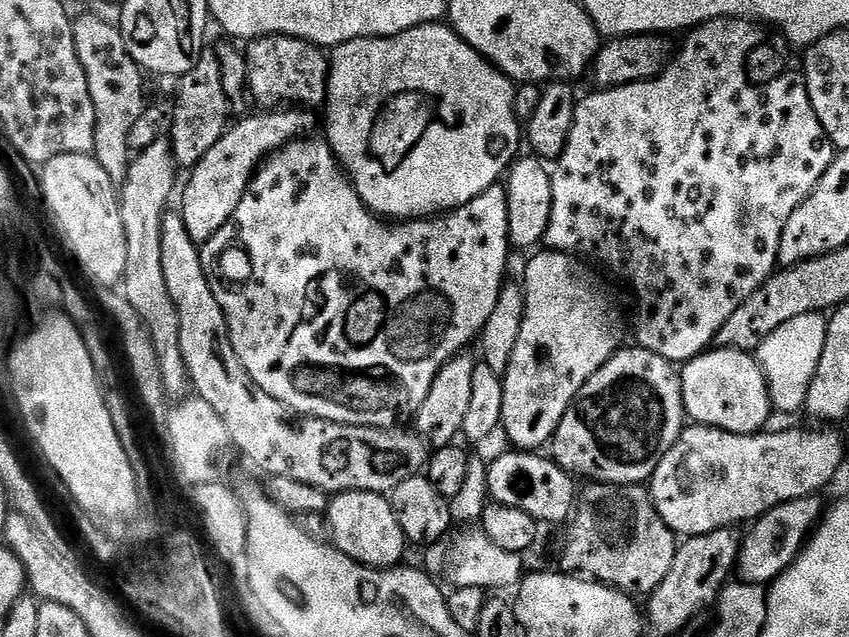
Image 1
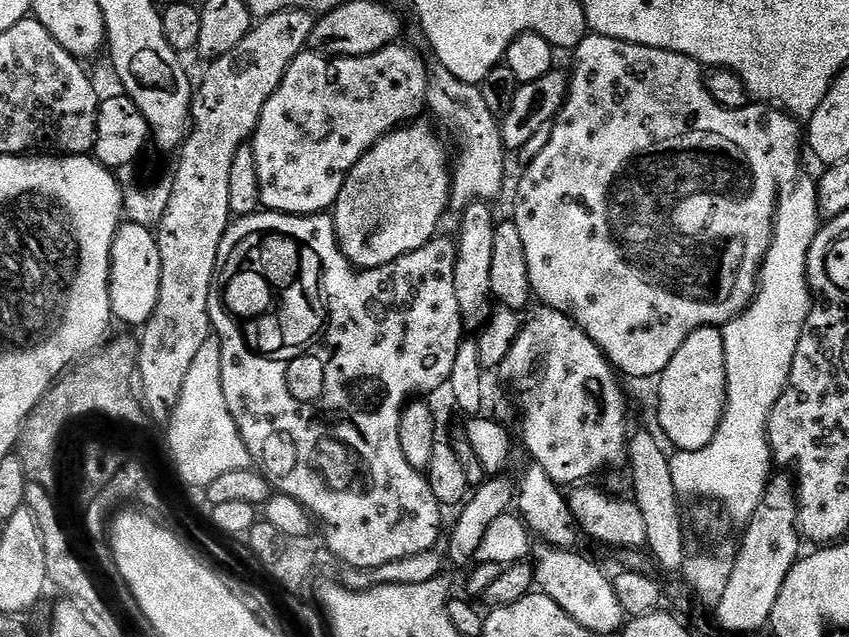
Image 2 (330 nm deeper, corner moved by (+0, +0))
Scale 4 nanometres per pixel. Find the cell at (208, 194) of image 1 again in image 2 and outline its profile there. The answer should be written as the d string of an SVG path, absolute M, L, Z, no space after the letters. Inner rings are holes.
M397 42L378 50L374 54L365 56L338 56L330 57L322 52L313 52L305 50L301 52L298 58L290 62L278 90L266 102L266 106L260 115L260 121L256 127L255 133L250 141L250 146L254 150L254 158L258 166L258 186L260 187L260 203L267 211L284 212L287 216L319 216L327 213L333 207L346 182L346 178L354 170L354 166L362 159L368 151L375 146L382 137L397 128L415 121L420 111L424 112L427 105L429 65L424 62L412 48L407 48L404 42Z

